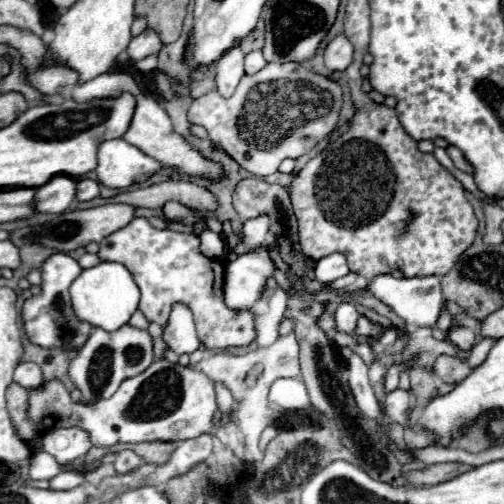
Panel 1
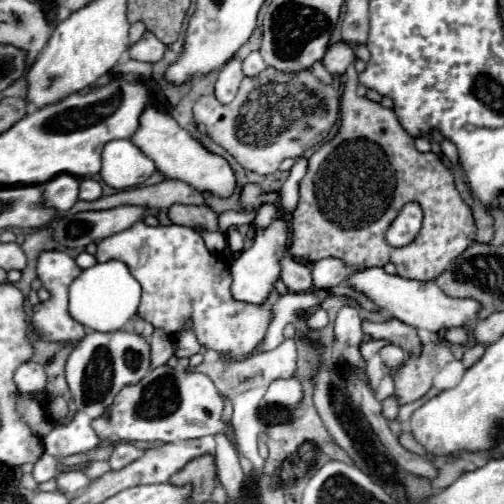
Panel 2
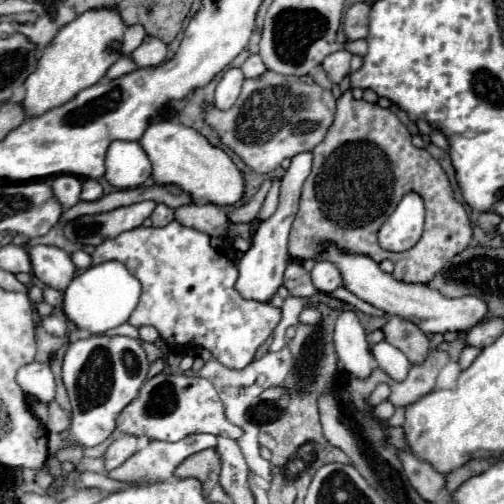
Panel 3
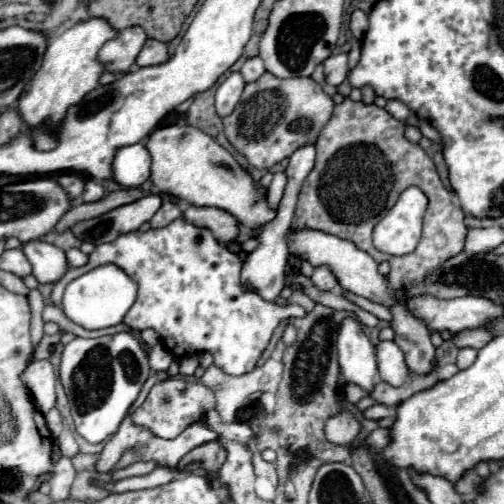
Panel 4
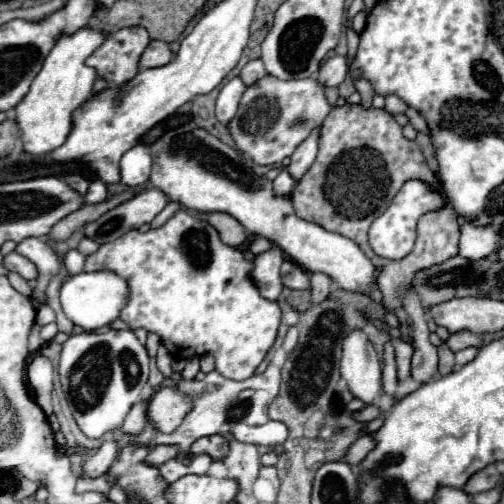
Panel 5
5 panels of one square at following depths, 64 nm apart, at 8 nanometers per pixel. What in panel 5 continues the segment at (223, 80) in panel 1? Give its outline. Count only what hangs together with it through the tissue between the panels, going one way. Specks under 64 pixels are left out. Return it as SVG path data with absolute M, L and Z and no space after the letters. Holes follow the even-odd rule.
M232 78L220 90L220 96L218 96L218 102L216 102L216 118L222 124L230 124L230 120L236 116L238 104L240 104L240 98L242 98L244 90L246 90L246 86L240 78Z

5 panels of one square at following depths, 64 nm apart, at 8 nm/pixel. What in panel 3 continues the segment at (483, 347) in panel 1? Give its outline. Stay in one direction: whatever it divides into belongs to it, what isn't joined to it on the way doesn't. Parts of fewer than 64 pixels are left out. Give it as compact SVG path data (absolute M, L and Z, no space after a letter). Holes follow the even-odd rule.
M466 346L464 350L462 350L462 354L460 354L460 360L458 360L458 364L460 364L460 368L464 370L464 368L468 368L472 362L474 362L474 358L480 354L480 350L478 348L472 348L472 346Z

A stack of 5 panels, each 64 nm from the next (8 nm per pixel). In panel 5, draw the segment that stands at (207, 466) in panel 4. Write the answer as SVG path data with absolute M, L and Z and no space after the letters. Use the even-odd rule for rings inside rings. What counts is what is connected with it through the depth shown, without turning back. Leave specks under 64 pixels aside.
M222 434L202 436L200 440L196 440L192 444L190 454L210 454L214 460L226 458L226 454L228 454L228 440Z

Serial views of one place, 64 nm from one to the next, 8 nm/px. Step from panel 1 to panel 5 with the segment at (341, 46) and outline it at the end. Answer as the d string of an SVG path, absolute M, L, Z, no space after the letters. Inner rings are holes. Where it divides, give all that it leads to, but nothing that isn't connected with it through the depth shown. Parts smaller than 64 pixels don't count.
M330 56L318 72L318 82L322 86L340 86L346 78L346 72L348 72L348 60L344 56Z

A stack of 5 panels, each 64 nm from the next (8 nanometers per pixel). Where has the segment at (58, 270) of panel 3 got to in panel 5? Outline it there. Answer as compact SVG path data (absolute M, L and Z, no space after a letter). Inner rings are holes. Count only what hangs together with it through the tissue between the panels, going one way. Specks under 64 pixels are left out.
M24 238L22 242L18 242L16 252L26 256L28 260L32 260L38 266L40 276L37 278L37 285L33 290L33 295L41 305L44 305L48 282L60 268L58 254L52 250L52 246L44 238Z

